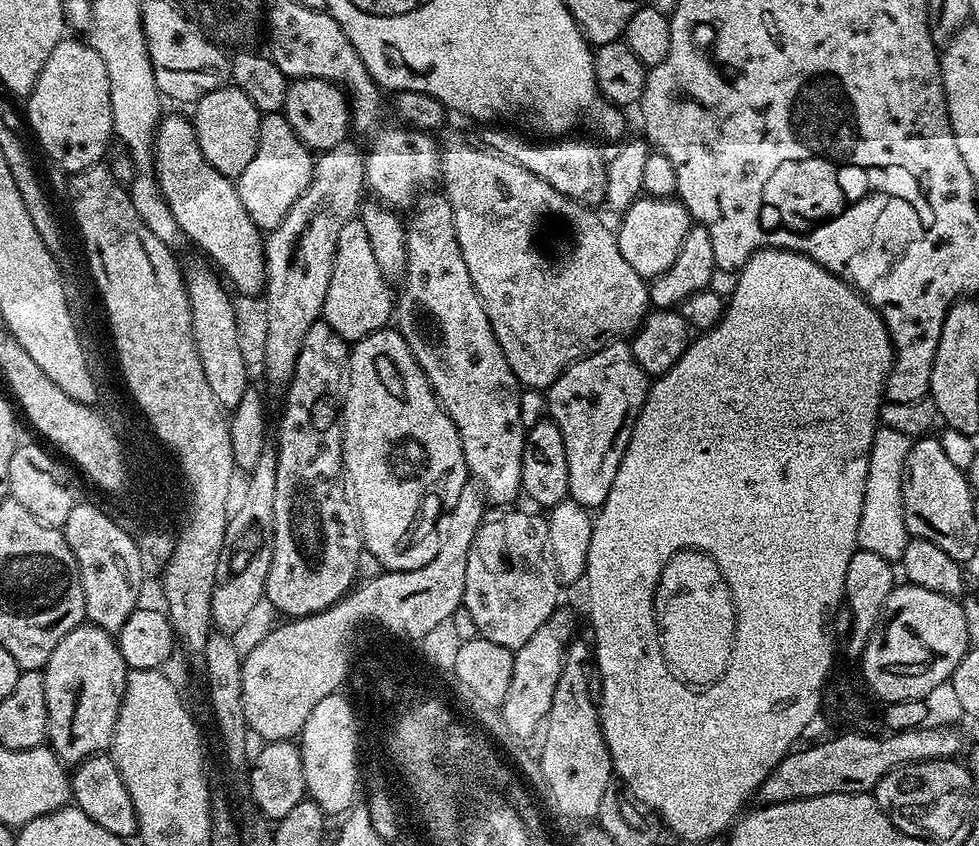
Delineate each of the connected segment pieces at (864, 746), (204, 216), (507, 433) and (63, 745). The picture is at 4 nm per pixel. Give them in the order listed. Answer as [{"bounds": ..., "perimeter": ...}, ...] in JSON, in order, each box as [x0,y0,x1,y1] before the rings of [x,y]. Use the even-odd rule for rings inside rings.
[{"bounds":[758,727,960,804],"perimeter":[[[932,727],[884,735],[844,730],[839,733],[841,736],[824,740],[813,748],[801,747],[793,750],[782,762],[778,762],[776,769],[766,778],[758,793],[759,799],[762,798],[764,804],[781,804],[802,798],[818,798],[826,794],[871,793],[876,783],[899,764],[955,757],[960,748],[959,734],[952,728]]]},{"bounds":[154,115,265,297],"perimeter":[[[165,115],[161,119],[160,125],[156,127],[154,171],[156,185],[162,190],[162,198],[166,206],[170,206],[170,214],[174,214],[174,222],[178,222],[180,231],[205,252],[201,253],[223,273],[233,289],[236,287],[244,296],[259,297],[264,290],[265,237],[250,218],[250,214],[246,214],[246,206],[242,206],[242,198],[238,198],[235,183],[204,161],[202,146],[198,146],[195,123],[189,117],[187,120],[184,116]]]},{"bounds":[394,191,526,506],"perimeter":[[[425,191],[411,205],[412,217],[406,220],[404,242],[408,251],[408,264],[404,267],[400,292],[398,288],[394,300],[394,324],[414,354],[417,366],[426,374],[430,386],[436,391],[441,406],[456,423],[471,479],[480,485],[485,497],[493,505],[508,506],[522,492],[526,433],[518,414],[522,385],[510,370],[506,354],[502,354],[502,346],[498,346],[498,338],[494,338],[494,330],[486,318],[480,295],[474,290],[470,270],[466,270],[466,262],[462,258],[454,230],[450,202],[439,191],[432,191]]]},{"bounds":[42,622,128,766],"perimeter":[[[87,622],[78,625],[58,646],[54,646],[54,654],[50,654],[48,663],[42,669],[44,673],[44,689],[48,703],[48,738],[56,757],[65,765],[75,766],[87,756],[99,756],[112,743],[112,735],[118,722],[120,703],[128,681],[128,663],[122,658],[117,637],[111,632],[102,630],[96,624]]]}]

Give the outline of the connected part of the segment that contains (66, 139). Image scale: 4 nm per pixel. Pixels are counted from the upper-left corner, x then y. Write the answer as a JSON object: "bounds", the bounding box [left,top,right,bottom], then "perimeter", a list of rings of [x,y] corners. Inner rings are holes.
{"bounds":[26,38,114,173],"perimeter":[[[65,38],[50,50],[26,103],[28,124],[37,142],[58,167],[65,168],[65,173],[86,170],[109,155],[108,143],[114,140],[110,74],[106,74],[106,62],[83,39]]]}

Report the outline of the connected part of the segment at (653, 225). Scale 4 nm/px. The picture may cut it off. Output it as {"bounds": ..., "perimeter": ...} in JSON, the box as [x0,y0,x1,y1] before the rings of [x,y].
{"bounds":[616,195,694,282],"perimeter":[[[641,195],[619,217],[620,228],[616,232],[618,250],[622,250],[622,258],[634,266],[634,270],[646,282],[655,276],[670,270],[674,266],[674,258],[678,258],[678,250],[682,250],[682,238],[694,226],[694,221],[686,206],[679,199],[666,196]]]}

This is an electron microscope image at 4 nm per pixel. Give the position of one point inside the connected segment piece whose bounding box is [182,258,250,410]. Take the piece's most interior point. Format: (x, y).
(217, 336)

